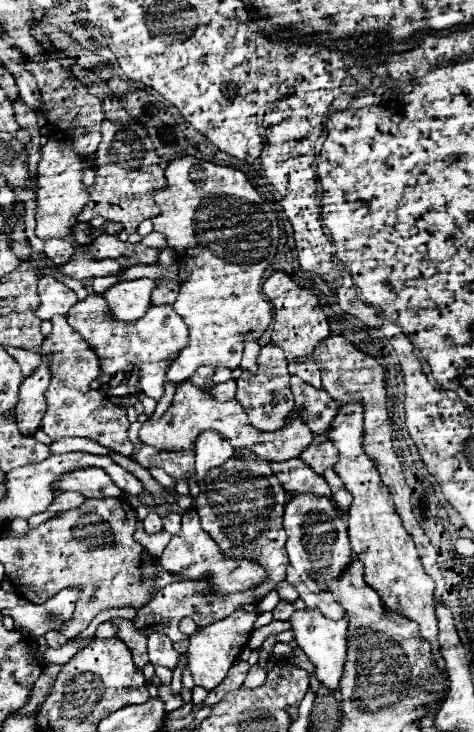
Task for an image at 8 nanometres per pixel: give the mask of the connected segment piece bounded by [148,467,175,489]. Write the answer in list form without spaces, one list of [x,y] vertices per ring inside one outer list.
[[[151,467],[148,468],[152,477],[163,487],[173,489],[173,483],[175,485],[175,479],[167,475],[165,471],[160,468]]]

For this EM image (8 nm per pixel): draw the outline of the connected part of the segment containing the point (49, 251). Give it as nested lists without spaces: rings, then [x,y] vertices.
[[[47,239],[43,253],[51,259],[51,263],[55,267],[59,267],[59,265],[65,265],[67,261],[71,261],[75,247],[67,239]]]

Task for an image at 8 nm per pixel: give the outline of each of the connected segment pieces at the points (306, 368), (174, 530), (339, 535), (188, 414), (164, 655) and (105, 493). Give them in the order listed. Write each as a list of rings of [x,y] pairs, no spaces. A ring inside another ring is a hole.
[[[275,271],[265,283],[263,293],[273,305],[273,333],[271,343],[279,345],[285,351],[285,359],[289,363],[289,373],[301,377],[305,383],[313,385],[315,389],[321,389],[321,377],[319,369],[313,361],[315,343],[329,337],[329,323],[327,317],[319,305],[319,299],[313,295],[311,289],[303,289],[297,283],[289,279],[283,271]]]
[[[159,505],[157,507],[157,513],[163,519],[163,529],[169,531],[171,535],[177,535],[179,529],[181,529],[181,513],[177,509],[169,509],[165,505]]]
[[[311,493],[295,495],[285,507],[283,517],[285,531],[289,535],[287,539],[287,555],[289,555],[289,567],[287,567],[287,581],[299,589],[301,599],[309,609],[319,609],[327,619],[343,619],[345,609],[333,601],[333,597],[327,597],[325,587],[319,583],[335,581],[347,565],[353,561],[353,549],[347,535],[347,519],[343,519],[333,503],[327,497],[317,497]]]
[[[185,381],[183,385],[177,387],[177,393],[175,393],[169,409],[163,413],[163,417],[159,417],[157,421],[145,421],[141,425],[139,439],[145,445],[153,445],[153,447],[169,449],[169,451],[191,451],[197,435],[207,429],[223,433],[223,437],[229,439],[229,443],[235,449],[247,447],[247,449],[253,449],[261,459],[277,461],[277,463],[299,457],[301,451],[307,449],[307,445],[313,441],[313,433],[307,427],[307,423],[301,419],[297,409],[295,409],[295,413],[291,413],[291,421],[287,421],[287,427],[283,427],[275,433],[263,433],[247,421],[247,415],[243,413],[243,407],[239,405],[239,401],[232,399],[227,403],[219,403],[209,393],[197,389],[189,381]]]
[[[159,631],[149,635],[149,661],[157,667],[163,665],[167,669],[175,669],[179,665],[179,653],[173,649],[171,639]]]
[[[87,467],[87,469],[75,469],[75,473],[65,473],[55,481],[55,491],[79,491],[81,495],[95,497],[119,497],[121,489],[107,477],[103,469]]]

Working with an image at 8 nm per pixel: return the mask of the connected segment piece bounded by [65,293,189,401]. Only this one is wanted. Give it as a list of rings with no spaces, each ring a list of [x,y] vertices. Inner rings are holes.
[[[89,293],[87,299],[79,301],[71,307],[71,313],[65,315],[69,325],[81,333],[81,337],[91,345],[91,349],[99,355],[101,371],[103,373],[117,373],[127,371],[129,367],[139,369],[139,383],[143,391],[153,397],[155,401],[163,395],[163,379],[171,365],[171,357],[179,353],[187,345],[187,325],[179,315],[173,311],[171,305],[157,305],[151,307],[141,319],[123,323],[115,321],[107,309],[107,301],[101,293]]]

